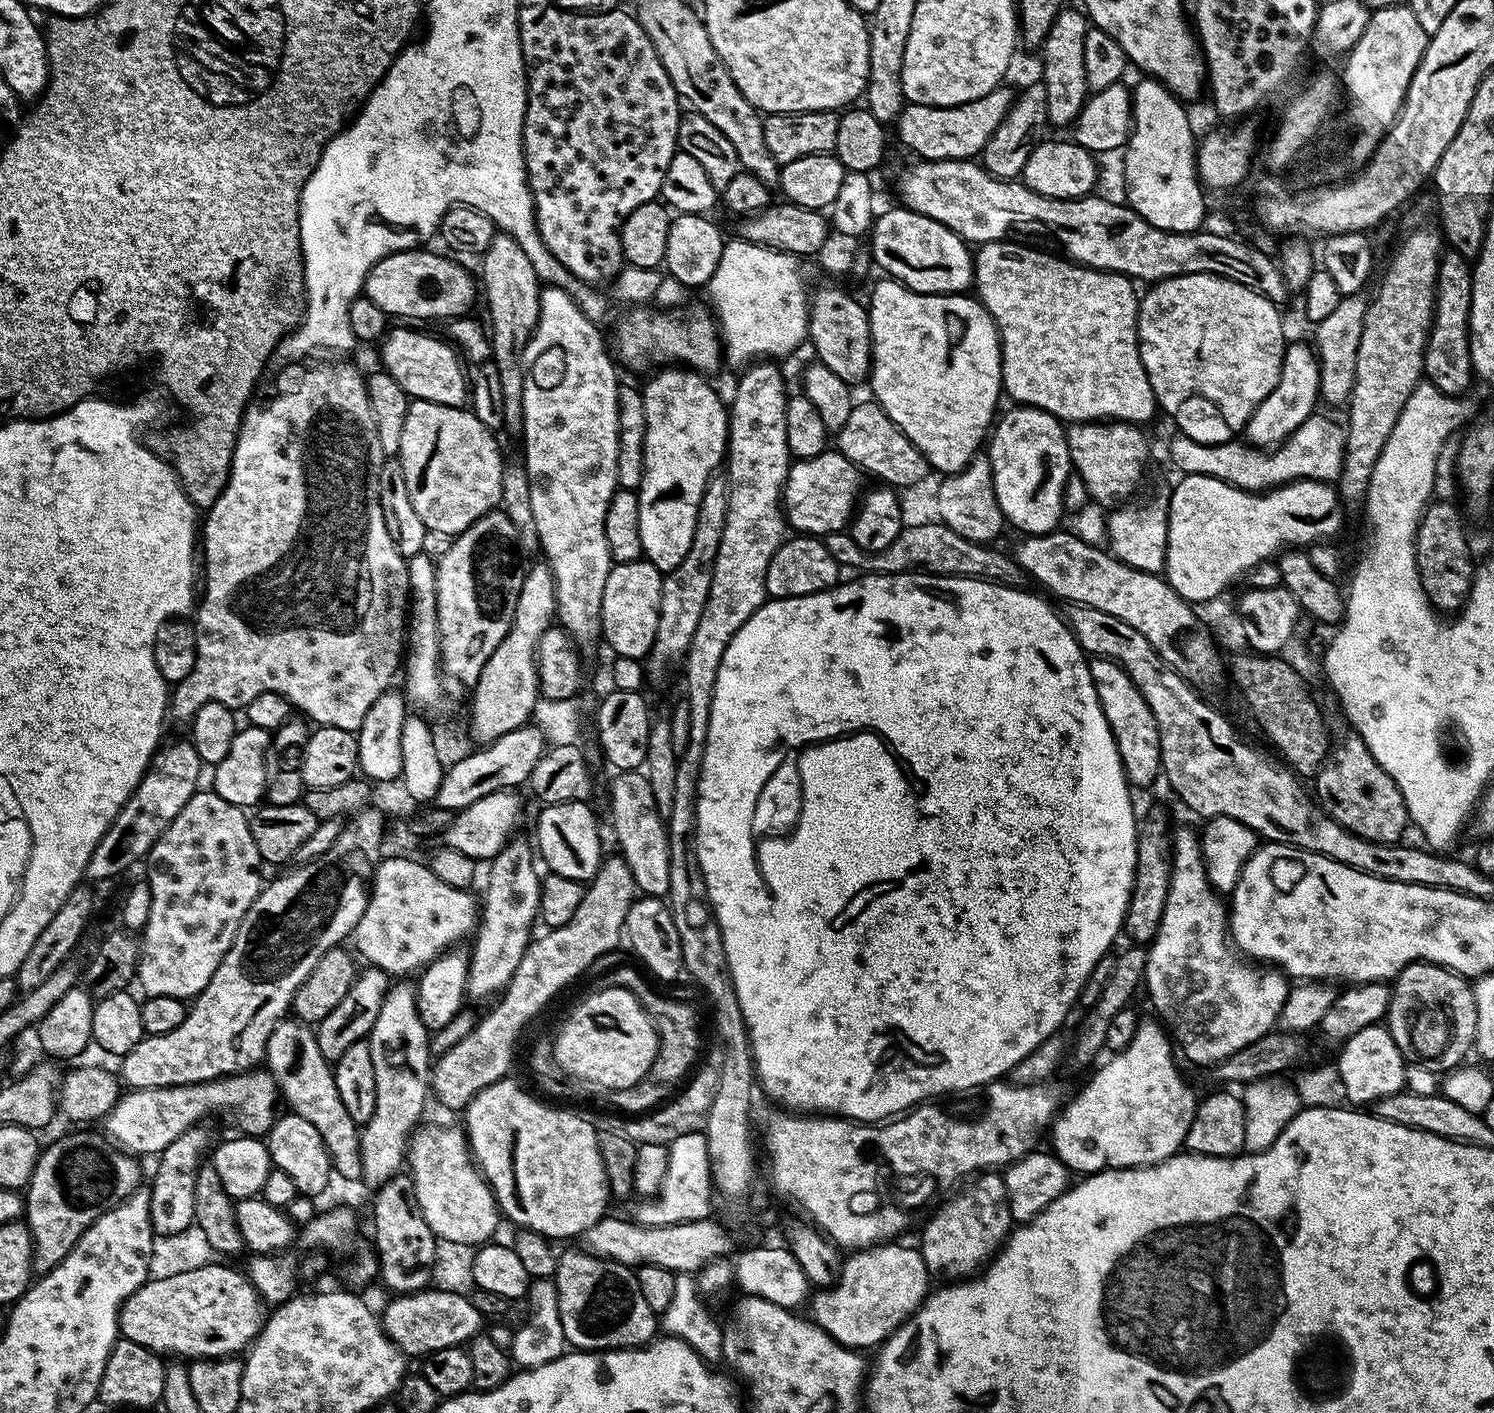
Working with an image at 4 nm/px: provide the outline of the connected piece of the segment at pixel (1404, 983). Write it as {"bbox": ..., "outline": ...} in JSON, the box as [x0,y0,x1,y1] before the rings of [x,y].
{"bbox":[1386,962,1478,1074],"outline":[[[1417,962],[1403,968],[1391,985],[1386,1027],[1409,1065],[1417,1064],[1428,1072],[1439,1074],[1447,1074],[1453,1068],[1461,1067],[1466,1060],[1464,1055],[1471,1053],[1476,1043],[1477,1022],[1478,1010],[1473,985],[1449,968]]]}

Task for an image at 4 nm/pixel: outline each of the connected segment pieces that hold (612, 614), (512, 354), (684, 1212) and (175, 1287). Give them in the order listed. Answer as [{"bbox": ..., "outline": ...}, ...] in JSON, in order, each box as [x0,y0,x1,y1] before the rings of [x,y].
[{"bbox":[600,558,664,661],"outline":[[[641,558],[625,564],[613,563],[606,578],[606,590],[602,590],[602,614],[600,615],[600,630],[603,643],[613,648],[616,656],[625,656],[643,661],[652,648],[654,634],[658,630],[660,617],[660,591],[664,585],[664,576],[647,558]]]},{"bbox":[482,234,542,402],"outline":[[[496,234],[492,244],[483,252],[482,261],[484,261],[484,286],[482,282],[482,292],[483,295],[484,292],[488,295],[488,316],[492,319],[492,328],[490,324],[491,359],[495,363],[503,384],[505,386],[516,384],[514,388],[509,387],[506,392],[507,399],[516,402],[520,398],[520,388],[516,386],[523,385],[524,383],[524,368],[522,367],[524,348],[528,345],[528,339],[532,336],[532,331],[535,330],[536,323],[540,317],[542,281],[536,275],[526,250],[522,250],[522,246],[518,246],[518,242],[513,236]]]},{"bbox":[634,1131,714,1227],"outline":[[[703,1131],[682,1134],[667,1145],[668,1166],[660,1190],[651,1198],[644,1198],[636,1208],[634,1219],[644,1227],[666,1226],[667,1224],[685,1224],[695,1220],[706,1220],[713,1215],[712,1196],[714,1187],[711,1172],[710,1150]]]},{"bbox":[118,1262,266,1358],"outline":[[[209,1262],[200,1269],[189,1270],[172,1278],[157,1281],[148,1279],[138,1291],[124,1297],[118,1309],[119,1335],[157,1354],[173,1352],[176,1358],[232,1358],[243,1353],[260,1335],[266,1319],[266,1308],[243,1271],[235,1272],[224,1264],[216,1263]]]}]

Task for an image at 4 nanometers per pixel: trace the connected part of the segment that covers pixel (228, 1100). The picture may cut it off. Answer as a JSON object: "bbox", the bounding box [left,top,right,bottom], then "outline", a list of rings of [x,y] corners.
{"bbox":[102,1070,278,1158],"outline":[[[249,1070],[234,1076],[221,1076],[218,1080],[207,1080],[201,1084],[183,1084],[173,1088],[134,1088],[125,1091],[116,1105],[108,1111],[102,1121],[103,1131],[117,1148],[131,1152],[137,1158],[144,1156],[155,1157],[164,1152],[174,1138],[178,1138],[184,1131],[204,1122],[207,1116],[221,1116],[228,1124],[236,1127],[237,1133],[245,1136],[263,1137],[272,1129],[278,1117],[276,1110],[278,1102],[278,1089],[275,1078],[267,1070]]]}

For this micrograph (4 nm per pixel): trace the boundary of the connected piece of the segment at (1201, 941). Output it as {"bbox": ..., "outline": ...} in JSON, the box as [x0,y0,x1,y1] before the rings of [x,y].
{"bbox":[1142,828,1290,1066],"outline":[[[1180,828],[1177,832],[1175,829],[1170,836],[1170,851],[1172,853],[1172,877],[1166,894],[1166,906],[1162,910],[1162,918],[1156,931],[1156,937],[1152,939],[1146,948],[1148,957],[1146,958],[1142,984],[1145,989],[1148,987],[1148,996],[1152,999],[1153,1006],[1156,1007],[1157,1014],[1155,1013],[1155,1015],[1170,1029],[1171,1039],[1178,1045],[1179,1051],[1180,1048],[1184,1051],[1185,1058],[1192,1064],[1215,1066],[1221,1064],[1224,1060],[1229,1060],[1231,1056],[1238,1054],[1246,1046],[1258,1042],[1258,1038],[1267,1036],[1269,1032],[1277,1027],[1280,1011],[1290,991],[1290,980],[1283,972],[1272,966],[1257,966],[1252,962],[1244,965],[1243,962],[1245,963],[1245,961],[1234,951],[1233,945],[1230,943],[1230,912],[1226,907],[1225,901],[1224,904],[1220,901],[1222,899],[1221,893],[1213,888],[1212,883],[1208,881],[1208,871],[1204,865],[1204,855],[1200,849],[1199,835],[1195,831],[1192,833],[1188,828]]]}

